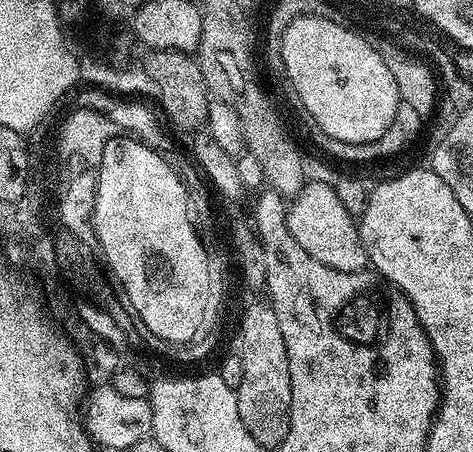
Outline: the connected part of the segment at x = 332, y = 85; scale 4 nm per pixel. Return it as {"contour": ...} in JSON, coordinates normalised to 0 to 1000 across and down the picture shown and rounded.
{"contour":[[[632,38],[613,49],[603,73],[607,88],[592,102],[598,124],[607,124],[600,170],[615,184],[634,235],[658,254],[655,272],[715,310],[763,312],[801,301],[810,283],[818,283],[827,248],[835,248],[835,186],[827,186],[827,168],[818,168],[818,150],[801,142],[801,124],[793,124],[759,80],[708,62],[708,53],[691,53],[691,44],[638,44]]]}

